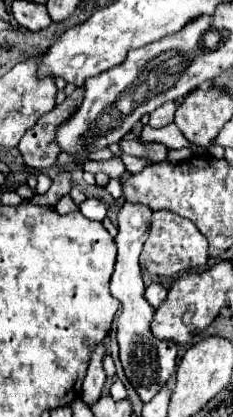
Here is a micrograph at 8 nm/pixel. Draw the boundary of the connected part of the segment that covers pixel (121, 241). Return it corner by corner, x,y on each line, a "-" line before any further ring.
123,203
119,213
117,213
117,237
115,237
115,245
117,245
117,265
115,265
115,273
111,277
111,293
121,301
123,311
121,317
117,321
117,341
119,341
119,357
125,369
125,375
129,379
129,383
135,387
135,391
139,393
141,401
149,401
153,399
153,395
169,381
169,375
175,369
177,363
177,345
173,341
161,341
151,333
151,319
155,309
151,305
145,303
145,285
141,279
141,269
139,269
139,255
141,255
141,247
147,239
147,231
149,231
149,223
151,223
151,207
147,205
139,205
139,203

